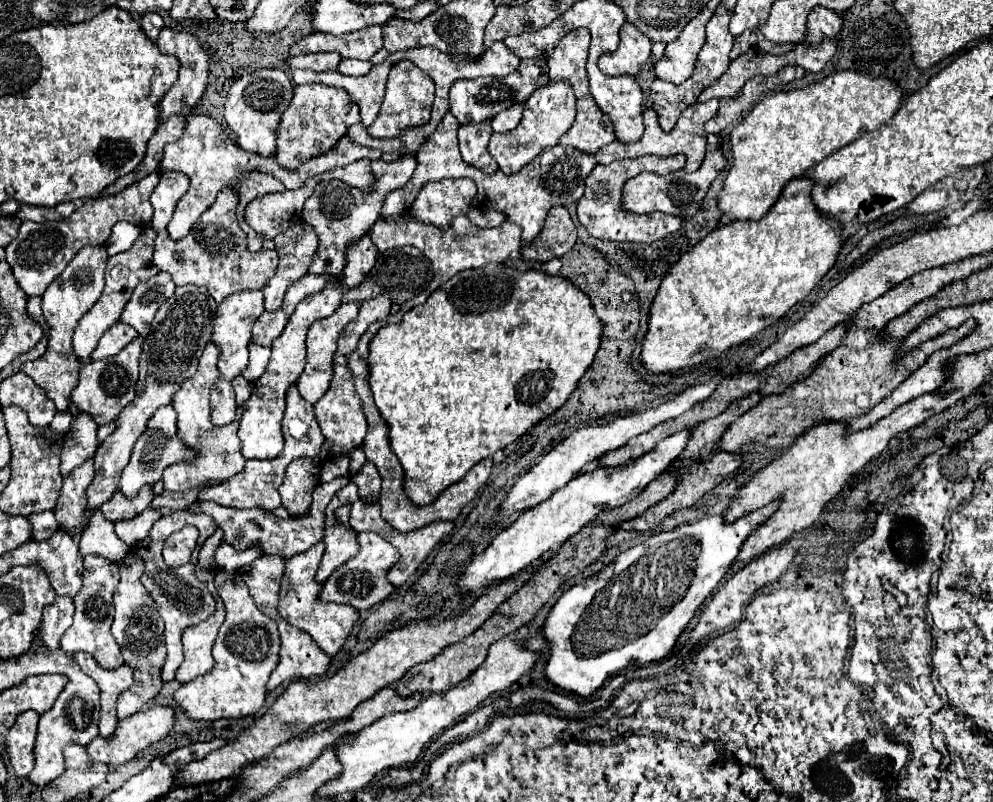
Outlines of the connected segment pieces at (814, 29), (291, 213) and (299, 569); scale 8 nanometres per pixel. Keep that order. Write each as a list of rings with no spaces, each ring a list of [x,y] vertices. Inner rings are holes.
[[[814,8],[808,16],[806,42],[818,44],[824,36],[838,36],[842,30],[842,16],[838,12],[828,12],[826,8]]]
[[[310,178],[298,190],[284,190],[280,194],[268,194],[252,200],[244,214],[248,226],[260,232],[264,240],[288,230],[292,224],[296,224],[296,220],[302,220],[302,206],[316,184],[318,180]]]
[[[318,542],[310,550],[292,556],[292,560],[286,562],[286,572],[284,572],[282,586],[280,586],[278,614],[290,626],[300,628],[306,634],[310,634],[310,638],[320,646],[320,650],[324,654],[334,656],[342,648],[346,636],[350,634],[354,622],[358,620],[358,610],[354,610],[352,606],[344,606],[344,604],[320,604],[316,600],[316,596],[318,596],[318,592],[320,592],[322,586],[316,584],[314,574],[316,574],[316,568],[320,564],[322,552],[324,552],[324,544]]]

